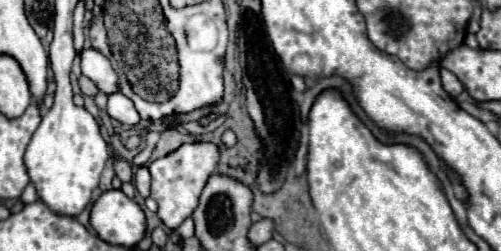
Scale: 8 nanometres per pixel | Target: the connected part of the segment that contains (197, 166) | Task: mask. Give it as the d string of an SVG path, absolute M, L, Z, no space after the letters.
M182 144L176 152L156 160L150 164L152 174L152 198L158 202L158 218L170 228L178 228L188 216L192 216L194 208L198 206L198 198L206 180L212 176L218 164L218 148L214 144Z

